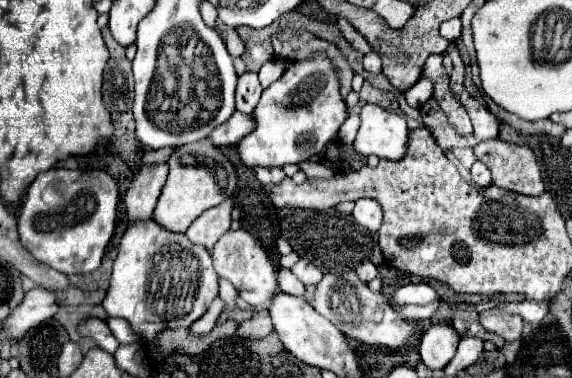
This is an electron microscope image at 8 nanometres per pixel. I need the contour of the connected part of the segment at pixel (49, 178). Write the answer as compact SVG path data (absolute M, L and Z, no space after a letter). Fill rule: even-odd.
M49 169L47 173L39 173L35 181L27 187L25 203L19 213L19 241L23 247L47 267L61 271L65 275L71 273L93 273L101 267L103 253L113 237L115 219L117 219L117 203L119 203L119 187L115 179L101 169Z

